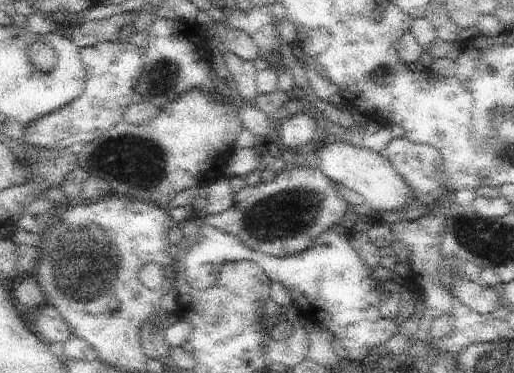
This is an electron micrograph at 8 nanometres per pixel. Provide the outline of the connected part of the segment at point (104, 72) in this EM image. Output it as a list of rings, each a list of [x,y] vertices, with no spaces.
[[[128,39],[127,42],[113,40],[80,48],[80,58],[86,69],[84,92],[67,105],[42,118],[31,121],[24,128],[24,139],[33,147],[62,150],[77,149],[107,133],[124,120],[139,76],[146,64],[146,51]]]

